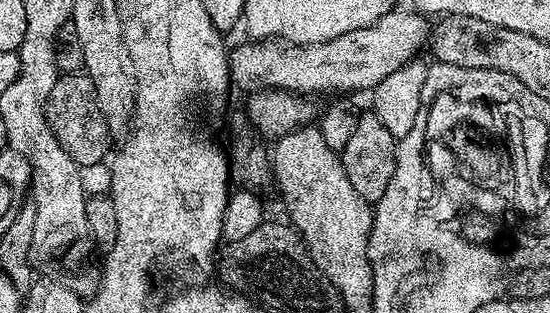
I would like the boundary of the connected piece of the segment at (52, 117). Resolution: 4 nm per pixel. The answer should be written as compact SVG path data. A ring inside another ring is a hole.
M85 72L63 73L59 76L56 87L52 87L52 95L48 95L46 118L48 127L52 127L64 151L68 151L70 158L80 167L98 165L102 160L103 162L107 160L111 152L112 134L98 106L98 96L92 79L87 77Z

